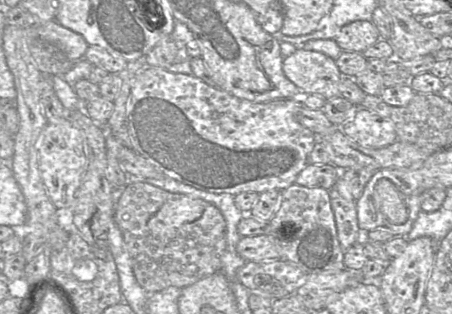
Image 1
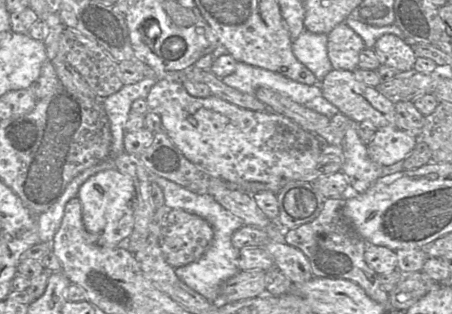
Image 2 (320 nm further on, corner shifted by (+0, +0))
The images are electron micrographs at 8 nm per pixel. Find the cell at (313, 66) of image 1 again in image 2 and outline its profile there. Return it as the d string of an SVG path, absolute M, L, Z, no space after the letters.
M333 69L319 83L319 87L324 98L350 120L372 125L376 129L395 127L395 101L381 94L377 87L364 84L354 72Z

